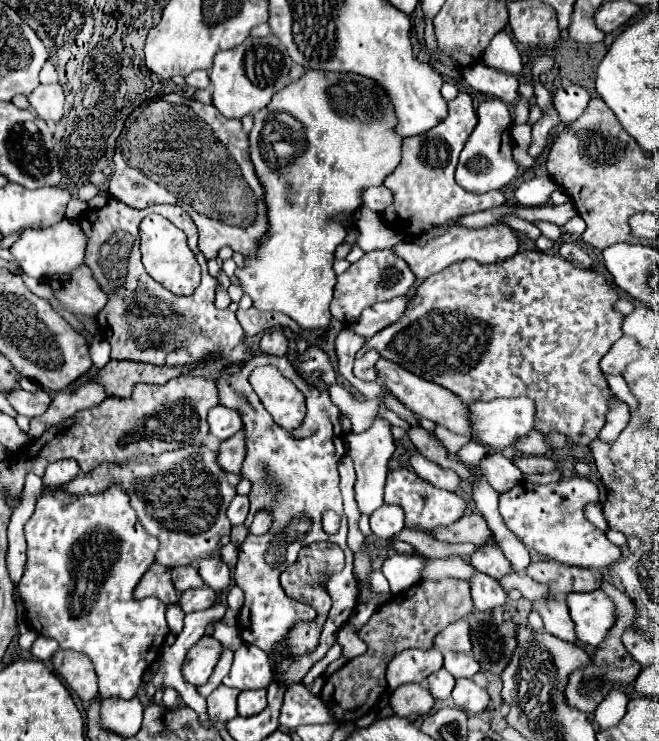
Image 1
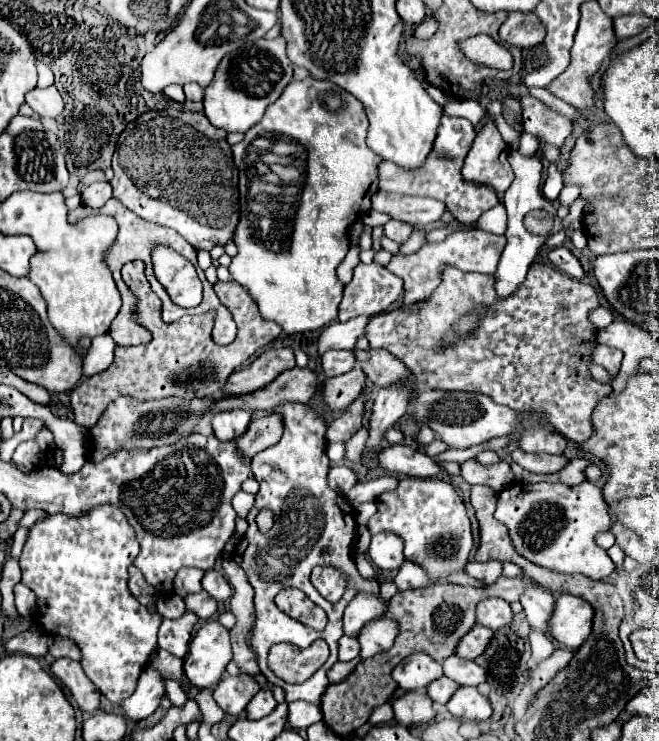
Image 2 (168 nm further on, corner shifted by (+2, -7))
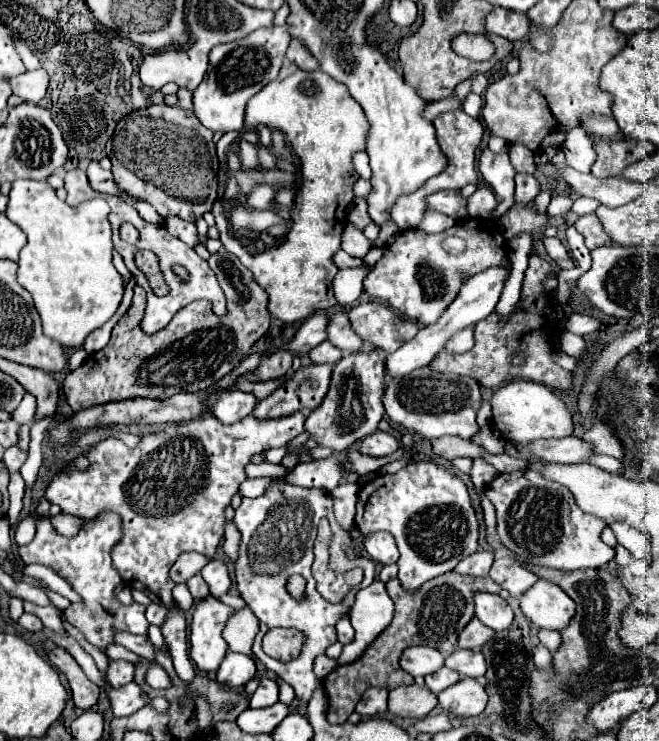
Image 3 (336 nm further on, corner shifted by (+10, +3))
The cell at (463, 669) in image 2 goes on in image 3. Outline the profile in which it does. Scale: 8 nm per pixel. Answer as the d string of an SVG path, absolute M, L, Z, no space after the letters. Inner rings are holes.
M456 648L446 658L446 666L456 670L460 676L468 676L468 678L480 678L486 672L486 662L484 662L484 656L480 650Z

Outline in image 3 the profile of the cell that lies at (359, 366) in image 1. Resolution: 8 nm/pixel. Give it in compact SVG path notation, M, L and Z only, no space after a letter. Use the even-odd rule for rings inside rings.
M312 364L292 372L292 376L272 396L256 404L252 416L258 420L270 420L318 408L330 388L332 368L332 364Z

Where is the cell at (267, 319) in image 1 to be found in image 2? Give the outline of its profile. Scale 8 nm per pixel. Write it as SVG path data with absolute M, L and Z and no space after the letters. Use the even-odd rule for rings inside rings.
M236 280L218 281L214 290L222 304L230 308L233 319L238 324L238 334L232 344L217 345L212 340L215 312L200 315L184 315L172 324L164 324L158 318L160 300L148 298L148 330L152 332L152 342L144 346L116 346L114 362L108 370L86 378L70 392L70 406L74 412L74 422L92 428L106 406L118 396L132 396L140 402L160 400L168 396L176 398L208 398L224 388L228 376L238 370L250 356L278 338L282 328L276 322L268 322L260 316L252 296Z

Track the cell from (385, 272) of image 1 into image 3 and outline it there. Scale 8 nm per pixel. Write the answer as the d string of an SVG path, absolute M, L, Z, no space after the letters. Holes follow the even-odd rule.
M344 250L336 252L336 256L334 256L332 260L334 260L334 264L340 266L340 268L368 268L368 264L366 264L362 258L354 258L354 256L346 254Z

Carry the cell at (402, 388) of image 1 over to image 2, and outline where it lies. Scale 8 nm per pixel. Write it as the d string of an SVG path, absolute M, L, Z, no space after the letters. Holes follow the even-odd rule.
M352 348L352 354L360 362L368 380L374 382L376 386L390 386L392 382L398 382L410 376L406 366L400 360L396 360L388 350L366 350L364 352L358 348Z

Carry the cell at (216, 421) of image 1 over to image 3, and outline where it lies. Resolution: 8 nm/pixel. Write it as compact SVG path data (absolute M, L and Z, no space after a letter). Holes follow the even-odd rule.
M224 392L212 406L212 416L218 418L222 424L234 424L246 418L256 406L256 398L246 392Z

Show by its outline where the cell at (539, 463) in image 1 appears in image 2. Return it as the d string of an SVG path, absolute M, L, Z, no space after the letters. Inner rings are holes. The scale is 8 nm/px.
M520 448L512 452L512 460L518 462L524 470L534 472L534 474L560 472L570 462L570 458L566 458L564 454L528 454Z

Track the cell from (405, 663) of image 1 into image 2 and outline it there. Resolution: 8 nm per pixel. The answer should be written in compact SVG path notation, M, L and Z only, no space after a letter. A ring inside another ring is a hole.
M418 652L404 658L392 672L392 678L398 682L402 690L418 690L426 688L432 680L444 676L442 664L432 660L428 654Z

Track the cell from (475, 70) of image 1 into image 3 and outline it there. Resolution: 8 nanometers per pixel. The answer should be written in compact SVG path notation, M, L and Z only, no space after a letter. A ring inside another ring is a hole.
M516 174L516 198L518 202L530 202L538 196L540 192L540 182L536 180L534 174Z

